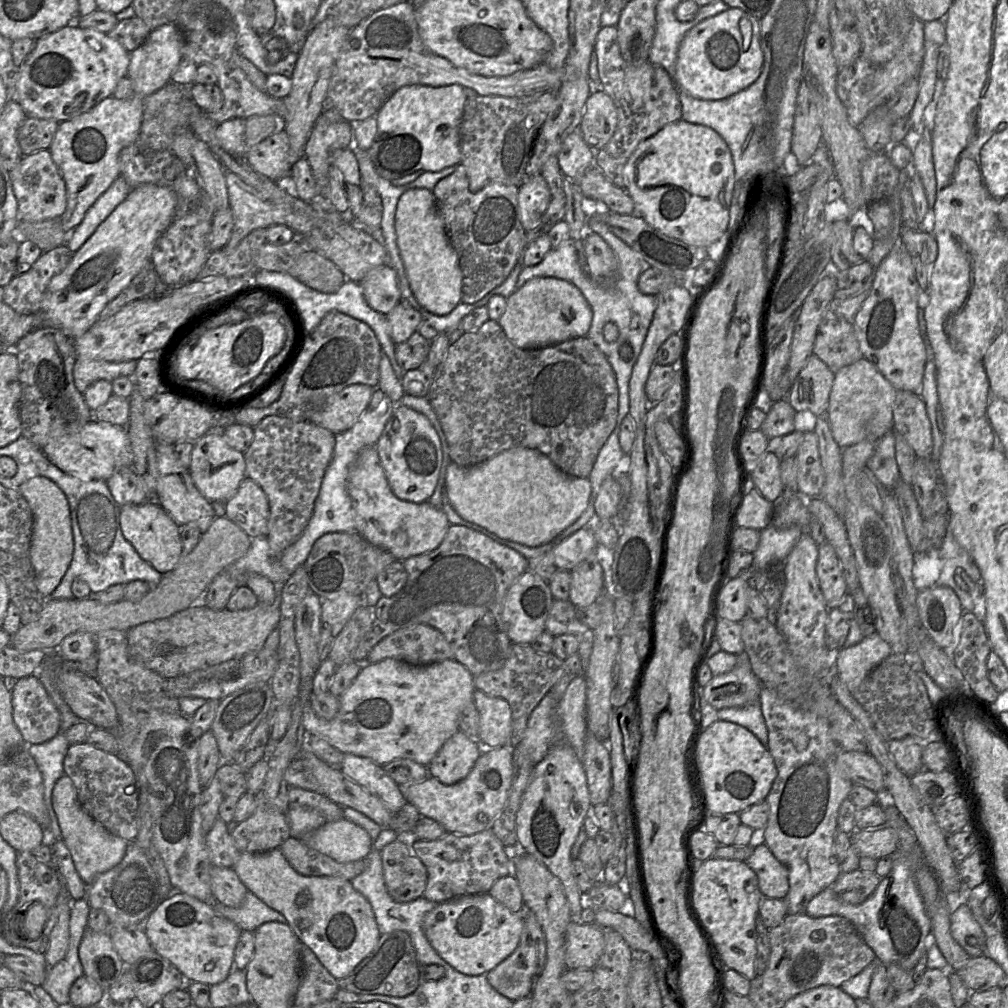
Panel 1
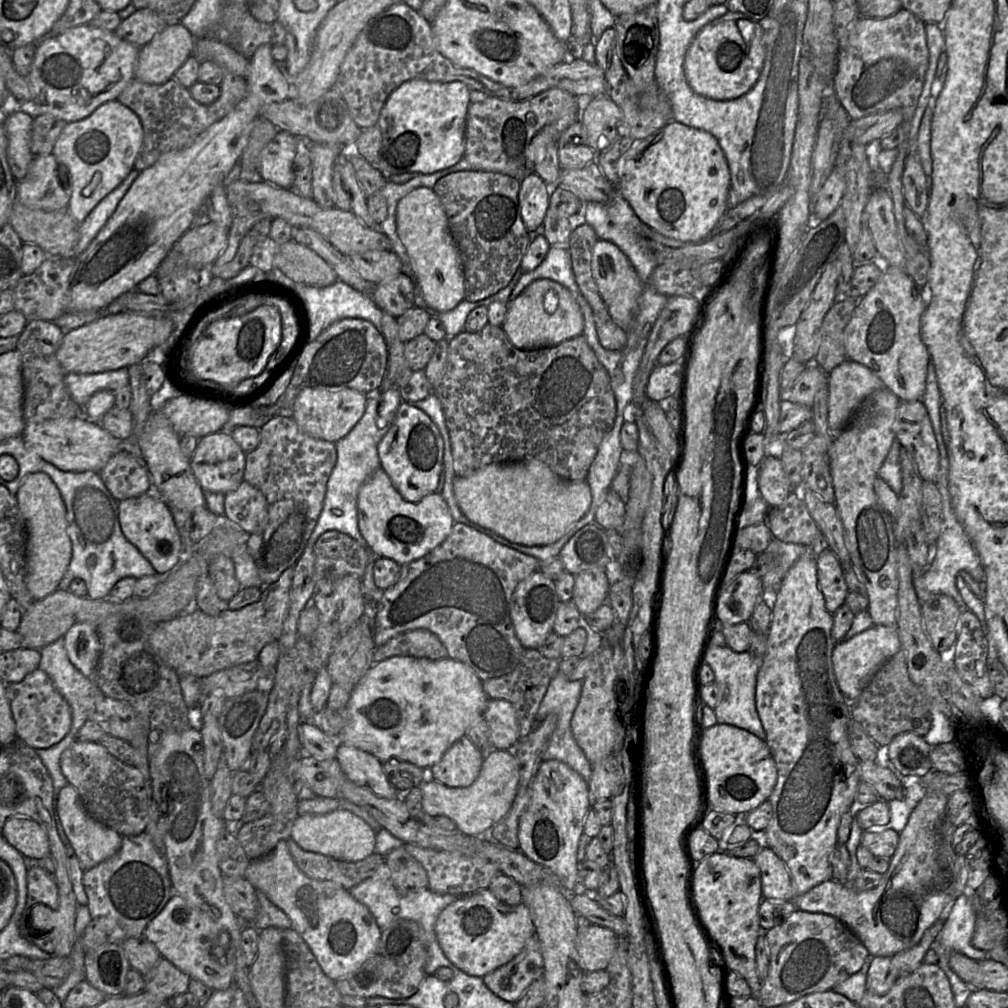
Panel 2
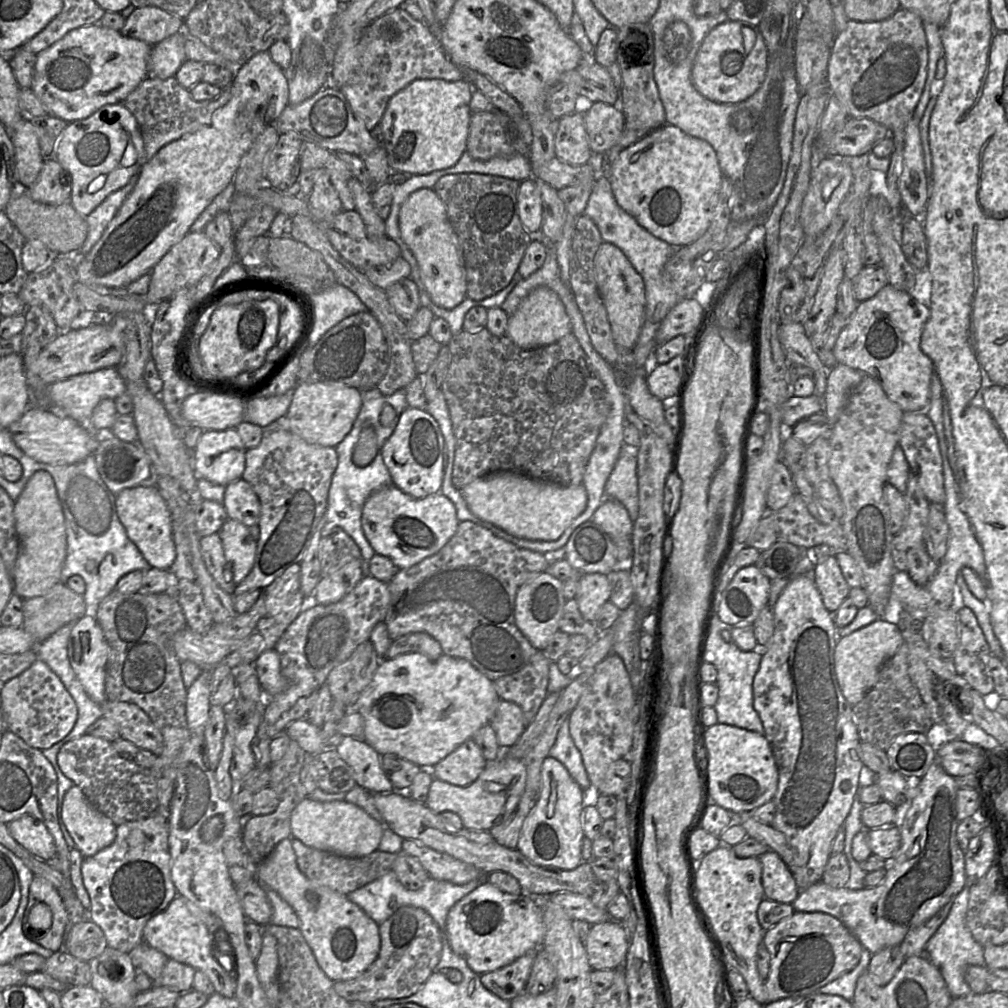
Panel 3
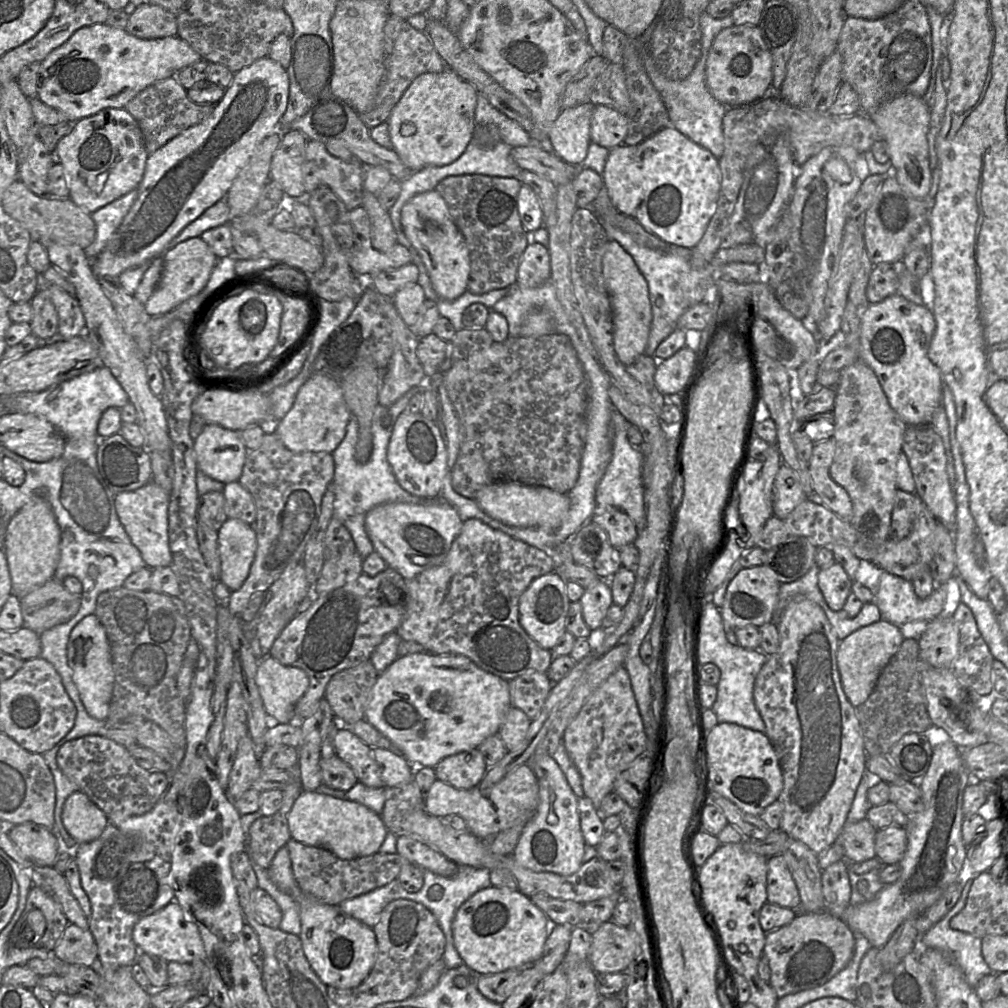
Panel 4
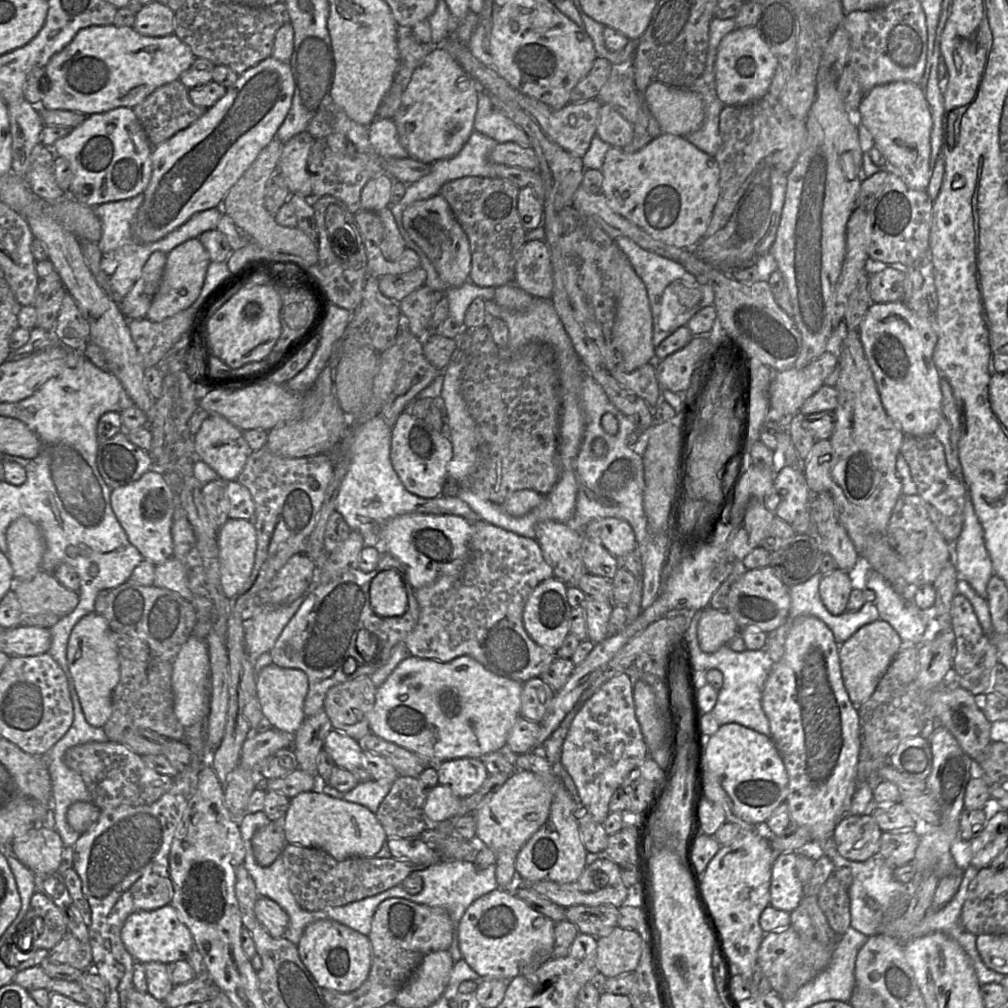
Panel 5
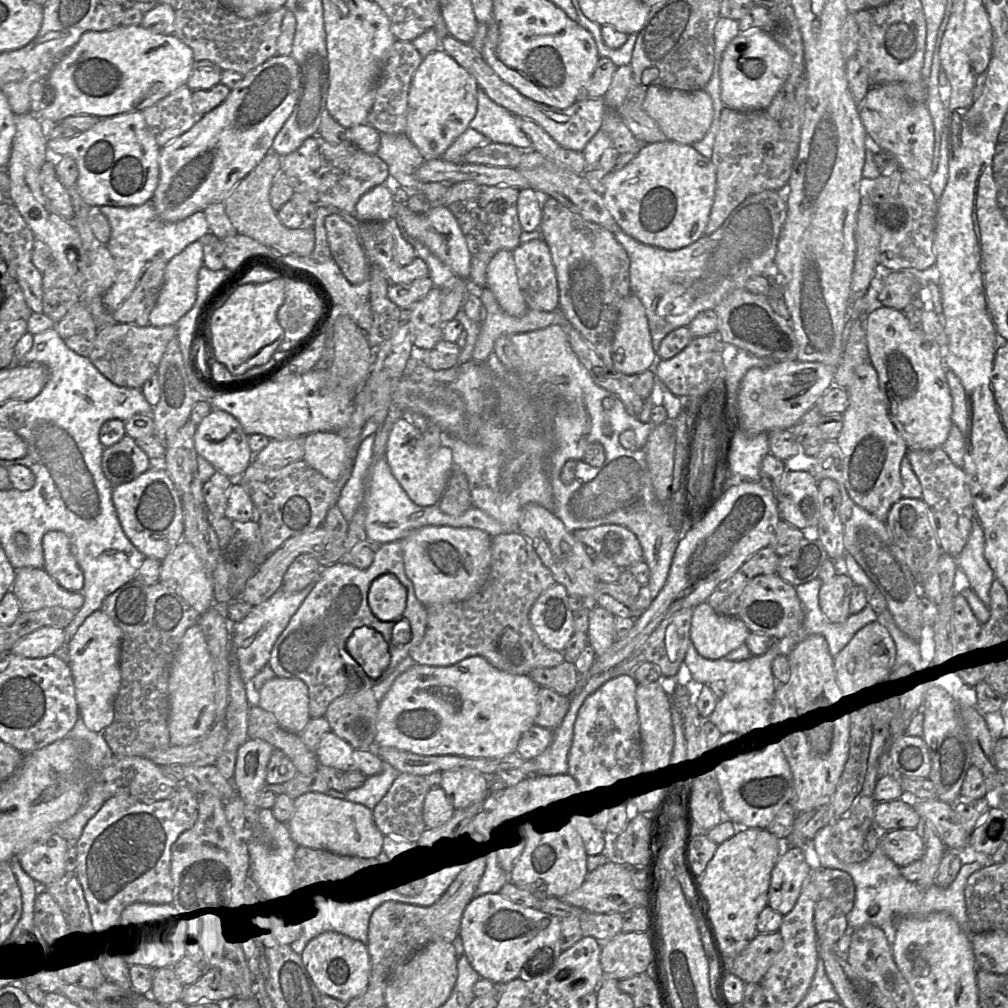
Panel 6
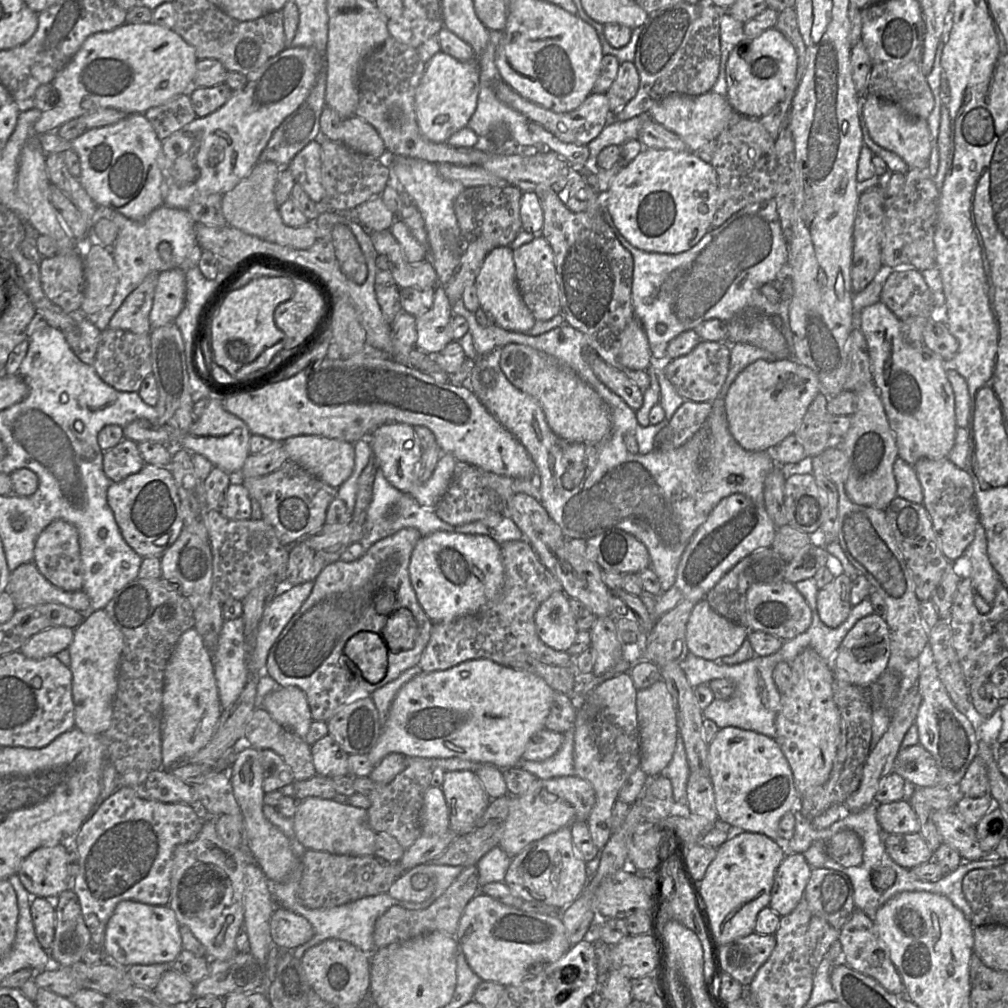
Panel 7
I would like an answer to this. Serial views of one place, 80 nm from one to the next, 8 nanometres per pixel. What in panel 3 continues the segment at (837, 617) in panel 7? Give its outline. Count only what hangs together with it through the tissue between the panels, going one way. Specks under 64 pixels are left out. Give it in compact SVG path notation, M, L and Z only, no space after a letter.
M833 554L813 568L813 579L829 612L836 612L849 596L846 582L836 556Z

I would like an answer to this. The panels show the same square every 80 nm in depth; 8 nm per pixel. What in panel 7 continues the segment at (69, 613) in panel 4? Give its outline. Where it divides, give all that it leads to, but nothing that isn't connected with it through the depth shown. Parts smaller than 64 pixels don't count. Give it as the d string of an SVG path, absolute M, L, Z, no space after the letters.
M34 562L22 564L12 571L6 590L17 609L59 603L82 613L90 607L90 599L83 590L65 591L56 587L43 576Z

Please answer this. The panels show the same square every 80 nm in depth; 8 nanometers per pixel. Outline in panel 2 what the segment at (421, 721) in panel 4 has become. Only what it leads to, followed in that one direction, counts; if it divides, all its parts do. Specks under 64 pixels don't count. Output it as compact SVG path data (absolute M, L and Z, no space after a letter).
M409 656L390 657L382 662L374 664L353 689L347 704L347 708L350 713L350 721L337 736L331 737L335 737L338 744L353 746L369 752L383 763L391 758L397 758L402 761L412 763L417 767L432 767L434 764L440 761L444 753L457 740L465 735L466 729L469 727L471 722L477 717L483 716L487 702L490 698L485 693L482 682L483 681L477 676L470 666L450 657L435 661L427 658L416 658Z

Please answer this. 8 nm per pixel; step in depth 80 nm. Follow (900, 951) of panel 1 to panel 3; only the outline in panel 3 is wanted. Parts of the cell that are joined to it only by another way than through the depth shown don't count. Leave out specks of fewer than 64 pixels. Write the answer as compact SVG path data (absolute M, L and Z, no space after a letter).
M936 762L931 764L919 784L919 793L913 799L900 827L901 846L892 859L885 860L884 882L873 888L852 890L847 887L833 888L823 881L801 889L792 903L796 912L824 912L840 920L872 954L890 946L900 945L907 933L935 915L945 904L954 899L965 887L965 852L957 843L956 831L959 820L956 813L958 787L955 778L945 772Z

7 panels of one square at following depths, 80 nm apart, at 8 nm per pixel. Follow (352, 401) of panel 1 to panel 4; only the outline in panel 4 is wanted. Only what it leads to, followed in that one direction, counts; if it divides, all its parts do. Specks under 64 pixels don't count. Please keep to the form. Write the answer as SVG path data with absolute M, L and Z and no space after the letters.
M312 374L300 387L288 413L272 427L284 446L292 452L332 453L341 443L351 418L340 382L321 374Z

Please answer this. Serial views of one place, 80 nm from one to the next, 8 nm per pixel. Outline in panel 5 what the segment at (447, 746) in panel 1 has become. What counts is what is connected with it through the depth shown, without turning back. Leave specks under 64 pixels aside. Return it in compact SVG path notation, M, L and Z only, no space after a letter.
M456 758L432 767L438 772L439 784L449 786L461 799L479 790L489 775L481 758Z

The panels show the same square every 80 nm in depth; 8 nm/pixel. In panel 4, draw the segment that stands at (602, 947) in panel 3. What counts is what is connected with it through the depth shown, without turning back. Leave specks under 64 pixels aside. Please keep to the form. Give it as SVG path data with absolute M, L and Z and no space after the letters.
M604 922L596 927L587 927L592 934L588 961L597 974L625 972L636 956L636 935L628 927L615 922Z

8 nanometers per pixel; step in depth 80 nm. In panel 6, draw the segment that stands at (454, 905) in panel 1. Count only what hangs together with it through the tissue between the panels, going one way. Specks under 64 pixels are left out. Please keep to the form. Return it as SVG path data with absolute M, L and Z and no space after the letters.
M498 893L474 897L466 906L459 928L464 955L472 968L496 985L505 985L541 963L553 963L563 952L561 919L512 902Z

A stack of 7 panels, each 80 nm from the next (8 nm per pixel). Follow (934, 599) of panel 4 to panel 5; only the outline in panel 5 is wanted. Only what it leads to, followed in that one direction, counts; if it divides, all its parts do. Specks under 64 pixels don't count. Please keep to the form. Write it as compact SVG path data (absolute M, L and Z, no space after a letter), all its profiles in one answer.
M877 571L869 574L866 587L876 594L873 603L880 619L895 629L903 644L919 646L933 610L922 611L913 601L907 601Z

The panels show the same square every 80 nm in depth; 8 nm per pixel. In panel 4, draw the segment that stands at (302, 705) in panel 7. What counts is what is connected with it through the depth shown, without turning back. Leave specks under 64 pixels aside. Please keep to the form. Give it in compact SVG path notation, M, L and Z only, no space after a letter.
M268 655L258 663L256 684L267 716L279 724L295 722L295 707L309 686L305 671L280 664Z

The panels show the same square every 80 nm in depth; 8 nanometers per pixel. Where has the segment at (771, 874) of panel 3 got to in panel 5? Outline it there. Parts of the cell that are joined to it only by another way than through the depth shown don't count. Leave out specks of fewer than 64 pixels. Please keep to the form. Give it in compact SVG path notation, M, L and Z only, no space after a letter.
M797 852L776 854L772 866L770 905L776 909L792 912L804 896L804 885L796 871Z

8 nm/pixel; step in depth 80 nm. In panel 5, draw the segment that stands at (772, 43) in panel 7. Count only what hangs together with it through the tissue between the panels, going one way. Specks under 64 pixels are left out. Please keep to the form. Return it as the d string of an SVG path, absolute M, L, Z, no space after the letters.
M756 26L731 31L720 42L714 65L719 99L725 105L744 105L762 99L769 92L777 63Z

